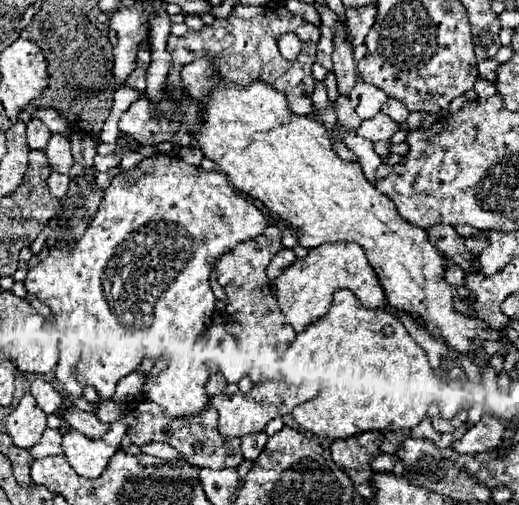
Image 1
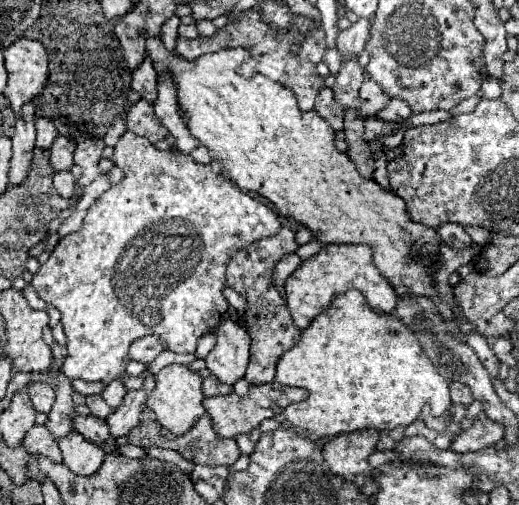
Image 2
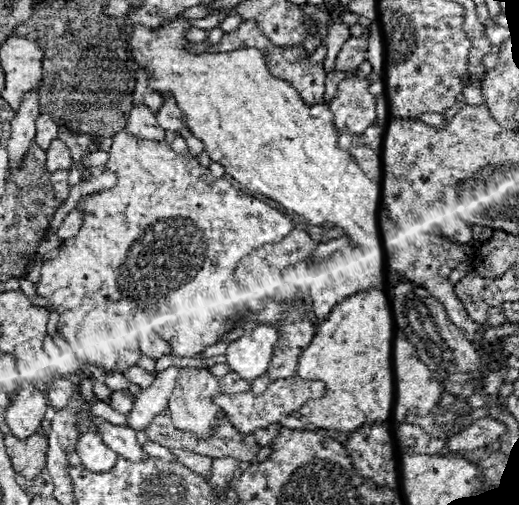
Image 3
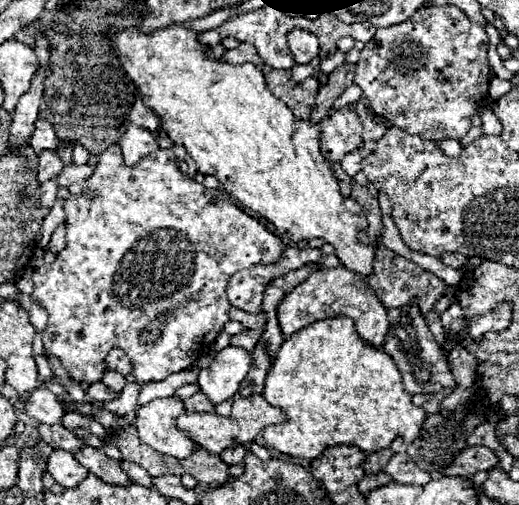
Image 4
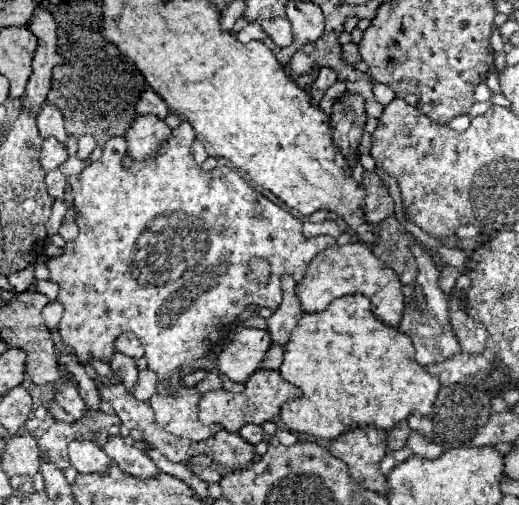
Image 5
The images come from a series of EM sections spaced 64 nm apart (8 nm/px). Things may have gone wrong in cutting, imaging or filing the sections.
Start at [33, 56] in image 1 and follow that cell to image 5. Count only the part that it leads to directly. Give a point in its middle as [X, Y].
[15, 48]

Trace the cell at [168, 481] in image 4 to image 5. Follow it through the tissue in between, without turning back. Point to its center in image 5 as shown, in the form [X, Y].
[207, 474]

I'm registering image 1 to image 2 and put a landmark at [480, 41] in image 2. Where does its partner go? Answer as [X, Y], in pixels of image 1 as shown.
[474, 41]

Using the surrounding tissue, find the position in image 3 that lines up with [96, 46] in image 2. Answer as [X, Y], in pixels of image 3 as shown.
[95, 48]

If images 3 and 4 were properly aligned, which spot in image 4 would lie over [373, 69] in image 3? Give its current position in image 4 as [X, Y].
[362, 92]

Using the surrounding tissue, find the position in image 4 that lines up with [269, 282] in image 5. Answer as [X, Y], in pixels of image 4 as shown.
[256, 302]

